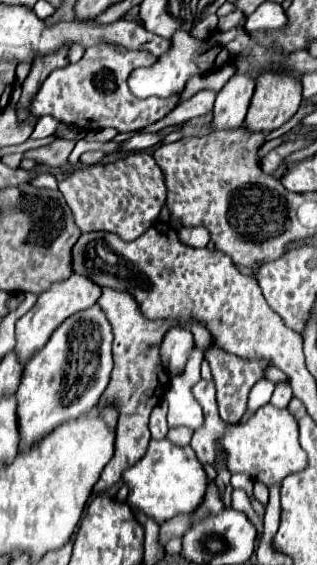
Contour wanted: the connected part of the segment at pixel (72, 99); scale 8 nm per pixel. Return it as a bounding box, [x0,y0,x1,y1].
[17,45,181,133]

